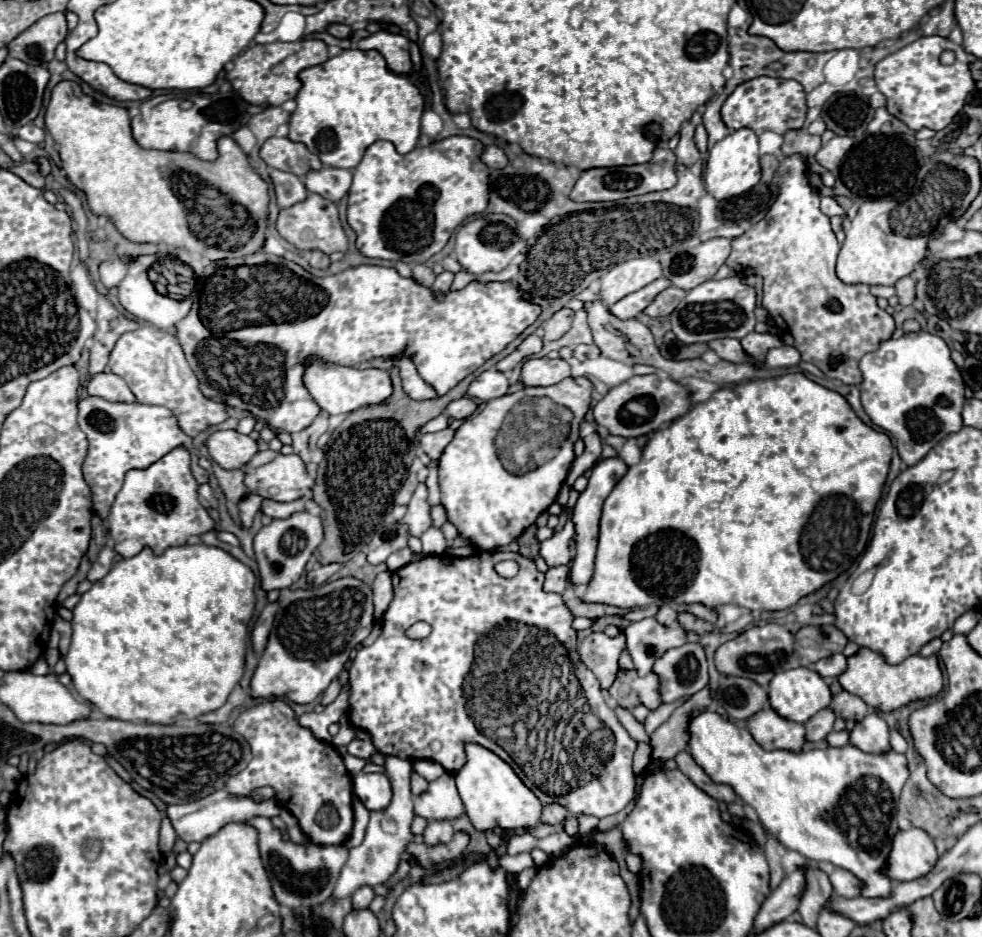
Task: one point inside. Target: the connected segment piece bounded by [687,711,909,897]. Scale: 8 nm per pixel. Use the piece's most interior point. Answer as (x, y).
(823, 803)

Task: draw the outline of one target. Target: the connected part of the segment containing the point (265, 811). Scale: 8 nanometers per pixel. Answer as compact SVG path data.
M225 789L215 791L203 799L197 799L195 803L183 803L183 805L167 805L165 815L169 817L175 833L179 839L183 839L185 843L191 841L203 841L205 837L213 835L215 831L219 831L219 827L223 827L229 821L249 821L253 817L275 817L281 813L281 805L279 801L273 799L265 799L265 801L255 801L253 797L241 797L241 795L233 795L227 793Z

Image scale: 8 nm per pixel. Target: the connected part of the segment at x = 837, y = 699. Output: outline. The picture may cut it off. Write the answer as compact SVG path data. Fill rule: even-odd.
M841 691L839 695L833 697L831 709L843 719L853 719L853 721L861 721L869 711L869 707L857 695L851 695L847 691Z

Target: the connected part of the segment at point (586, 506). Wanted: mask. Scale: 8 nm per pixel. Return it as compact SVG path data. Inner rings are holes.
M613 457L613 459L601 459L597 461L597 465L591 471L589 477L589 485L587 489L579 495L579 501L573 509L573 523L575 523L575 543L577 543L577 555L573 559L573 567L571 567L571 581L575 585L585 585L589 583L591 575L593 575L593 563L595 563L595 553L597 553L597 537L599 537L599 519L601 519L601 511L603 511L603 501L609 497L609 493L613 491L613 487L621 481L621 477L627 473L627 465L621 457Z

